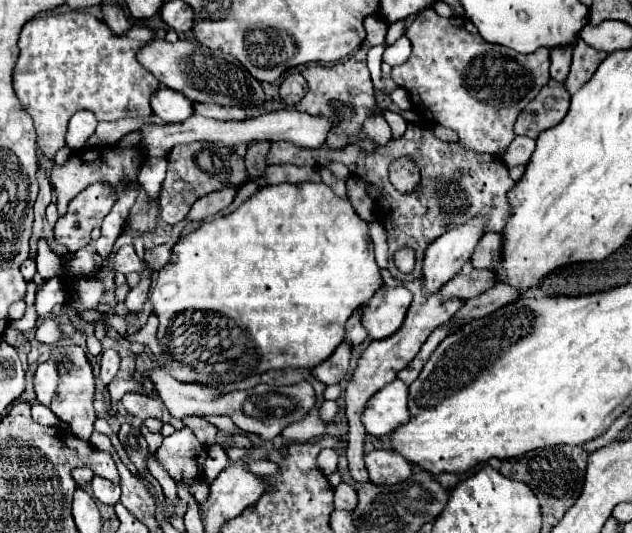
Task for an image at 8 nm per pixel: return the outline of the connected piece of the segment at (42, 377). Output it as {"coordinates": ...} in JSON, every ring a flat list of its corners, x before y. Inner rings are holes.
{"coordinates":[[56,345,52,346,49,360,45,364,39,364,35,372,35,394,39,404,47,408,51,408,51,402,57,394,59,374,57,374,56,361,62,357,62,349]]}

